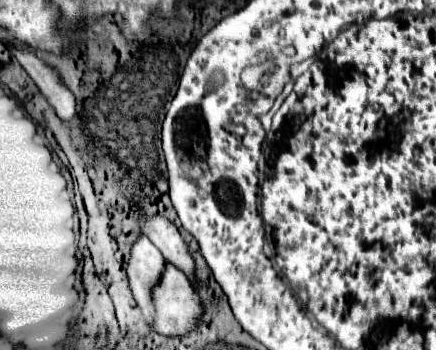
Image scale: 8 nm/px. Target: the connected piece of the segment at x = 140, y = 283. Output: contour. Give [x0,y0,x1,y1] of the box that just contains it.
[127,234,165,318]

